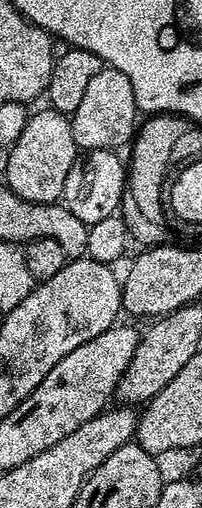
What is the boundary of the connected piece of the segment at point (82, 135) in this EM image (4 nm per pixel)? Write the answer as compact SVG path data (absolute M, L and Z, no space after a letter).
M102 66L99 74L95 74L95 79L89 83L83 99L79 101L79 110L71 113L72 137L78 149L85 152L117 150L134 139L139 113L132 86L127 74L108 66Z

